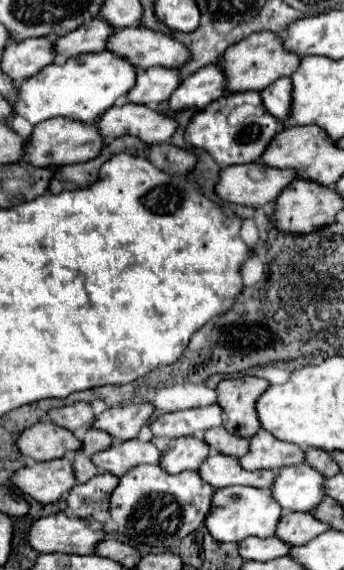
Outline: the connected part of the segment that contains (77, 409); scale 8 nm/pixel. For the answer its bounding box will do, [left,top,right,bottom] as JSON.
[48,402,96,430]

